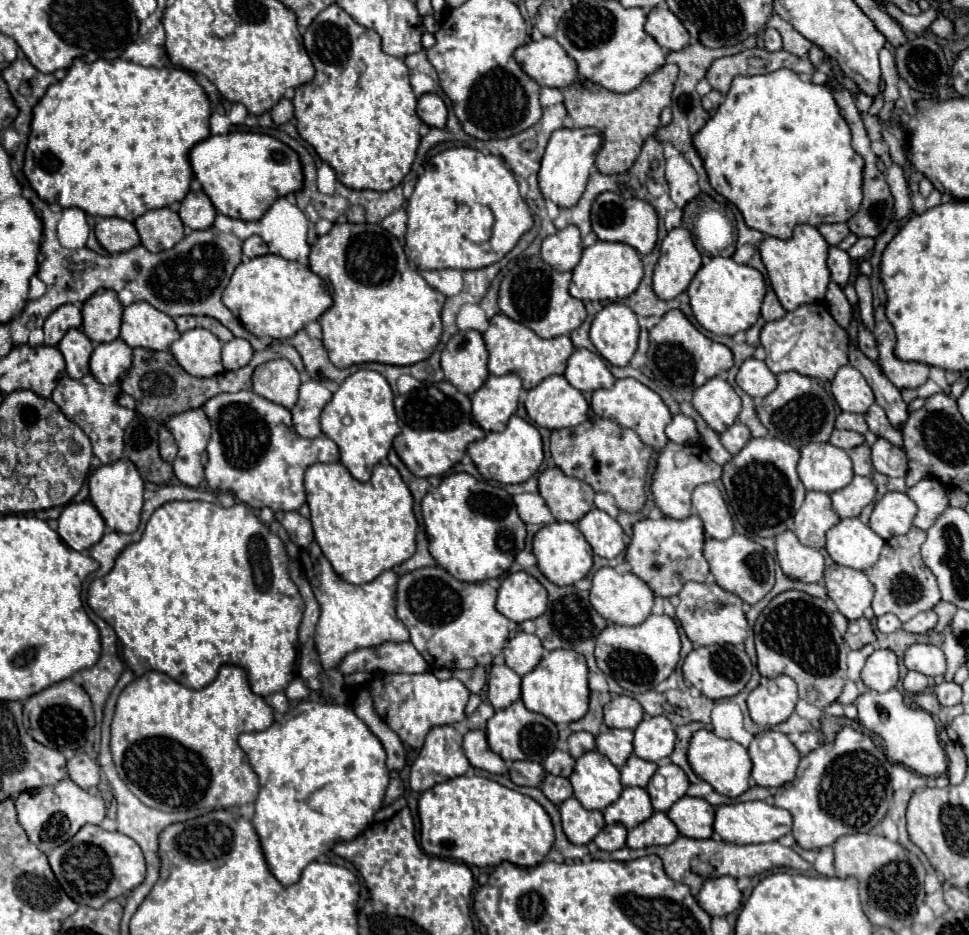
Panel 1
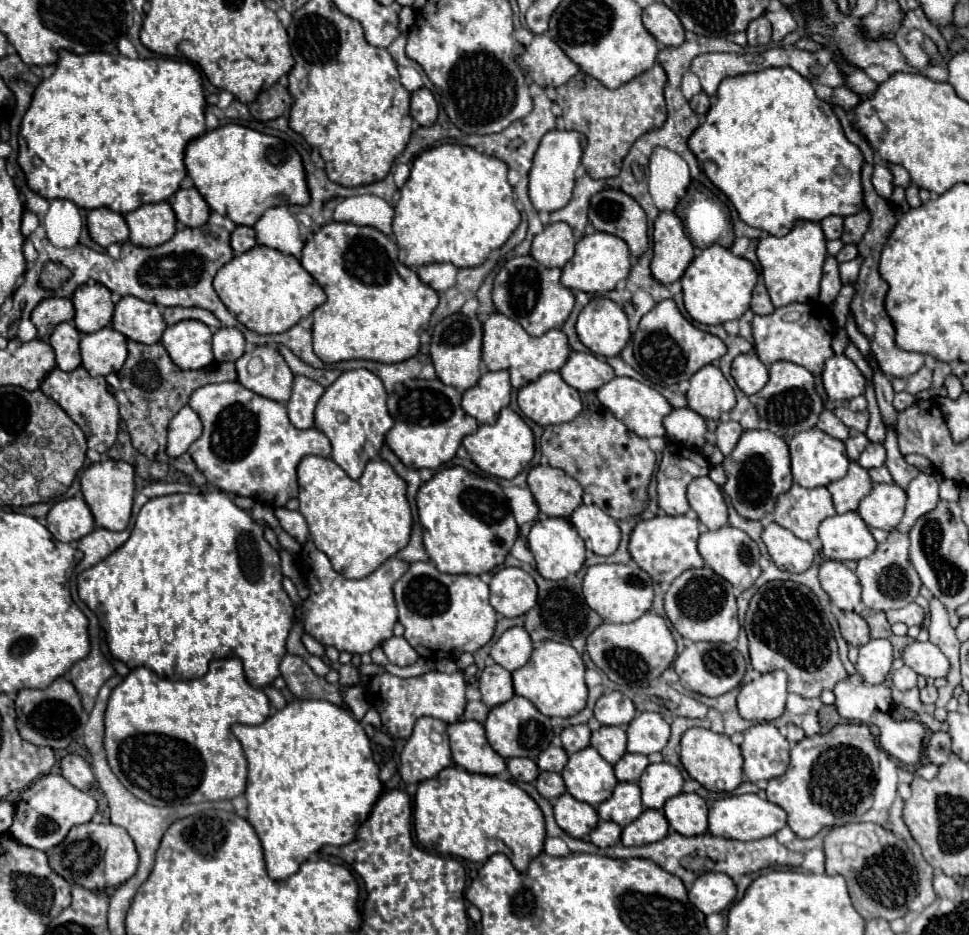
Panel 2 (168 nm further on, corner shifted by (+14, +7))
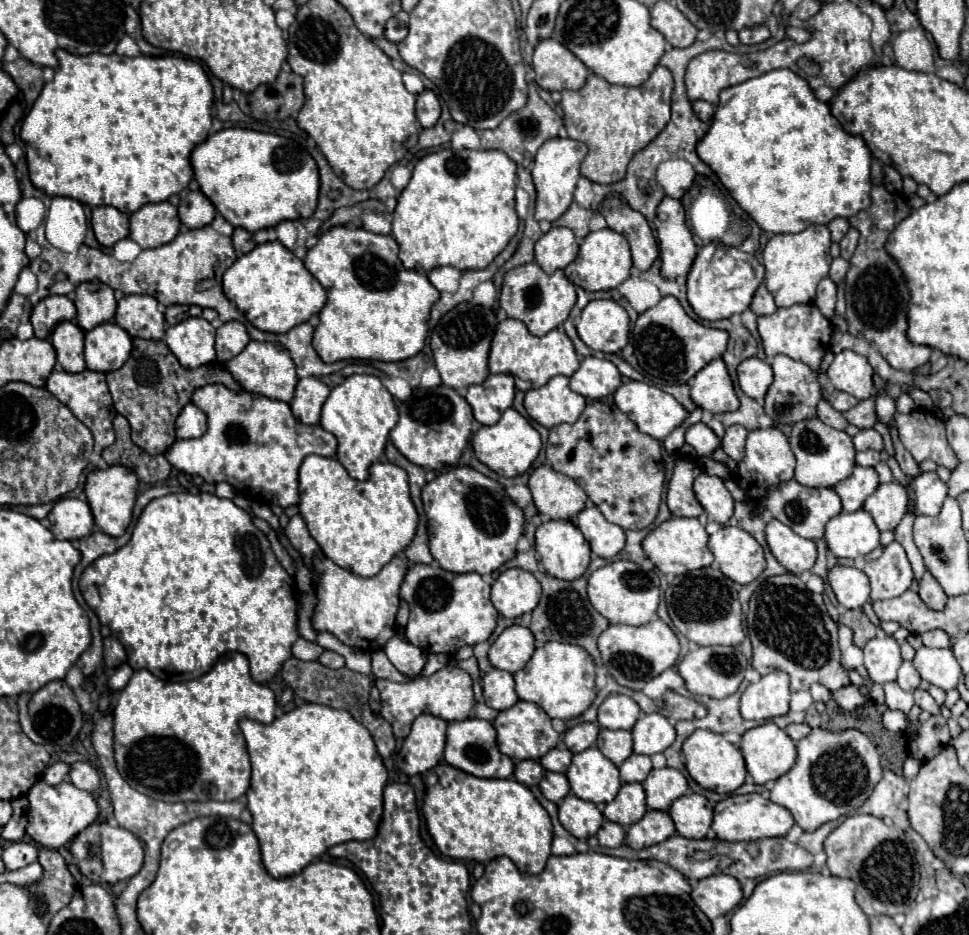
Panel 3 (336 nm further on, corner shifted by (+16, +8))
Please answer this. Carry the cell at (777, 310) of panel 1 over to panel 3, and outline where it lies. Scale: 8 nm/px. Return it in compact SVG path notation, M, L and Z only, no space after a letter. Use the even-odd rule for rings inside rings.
M764 284L758 286L758 290L756 290L756 294L754 294L754 300L752 300L752 304L750 304L750 310L752 310L756 316L776 312L774 298L772 298L772 294L768 292L768 288L766 288Z

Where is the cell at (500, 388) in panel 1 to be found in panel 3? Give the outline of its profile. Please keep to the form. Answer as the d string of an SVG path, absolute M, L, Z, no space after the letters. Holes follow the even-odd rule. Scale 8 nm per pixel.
M490 374L482 384L476 384L476 386L470 386L468 388L468 394L466 394L466 402L472 406L472 412L474 412L474 418L480 422L480 424L496 424L502 416L502 412L506 408L512 406L512 400L514 400L514 380L510 374Z

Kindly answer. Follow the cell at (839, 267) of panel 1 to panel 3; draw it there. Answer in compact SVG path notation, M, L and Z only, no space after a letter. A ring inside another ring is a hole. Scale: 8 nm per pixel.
M822 278L818 284L818 294L814 304L820 308L820 312L826 318L834 316L834 304L836 304L836 282L832 278Z

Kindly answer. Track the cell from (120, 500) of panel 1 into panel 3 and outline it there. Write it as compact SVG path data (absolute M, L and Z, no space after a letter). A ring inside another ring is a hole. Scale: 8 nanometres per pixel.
M114 464L104 470L94 470L88 474L84 494L88 498L90 508L94 508L94 522L102 532L110 536L122 536L126 532L126 528L132 522L132 506L136 502L136 490L138 490L138 476L130 468L124 468L122 464Z

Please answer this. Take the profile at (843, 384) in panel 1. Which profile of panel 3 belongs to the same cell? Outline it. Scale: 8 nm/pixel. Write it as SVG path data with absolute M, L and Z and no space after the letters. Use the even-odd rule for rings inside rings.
M842 350L840 354L836 354L826 370L828 380L836 390L852 394L858 400L872 396L872 372L874 370L870 362L852 350Z

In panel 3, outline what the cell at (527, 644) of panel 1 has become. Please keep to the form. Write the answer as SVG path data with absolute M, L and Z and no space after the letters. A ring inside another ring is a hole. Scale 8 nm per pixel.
M514 624L506 628L490 646L488 658L494 668L506 672L518 672L526 666L534 652L534 636L528 628Z

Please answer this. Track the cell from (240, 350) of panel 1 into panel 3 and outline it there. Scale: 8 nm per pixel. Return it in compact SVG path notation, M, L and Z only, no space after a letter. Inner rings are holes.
M226 322L216 330L216 358L218 362L228 362L232 356L238 356L246 344L250 342L250 336L240 322Z

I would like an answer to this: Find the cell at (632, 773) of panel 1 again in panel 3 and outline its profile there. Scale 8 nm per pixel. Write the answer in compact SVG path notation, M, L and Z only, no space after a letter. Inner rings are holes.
M632 754L624 764L620 766L620 778L622 782L644 782L648 772L652 770L650 758L644 754Z

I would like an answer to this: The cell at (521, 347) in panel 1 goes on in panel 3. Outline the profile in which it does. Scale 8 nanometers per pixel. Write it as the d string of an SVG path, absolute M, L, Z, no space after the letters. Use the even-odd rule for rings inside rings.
M506 318L502 320L492 336L488 368L492 374L512 374L516 380L516 388L526 392L530 388L544 386L552 376L572 376L578 368L580 358L570 342L570 338L560 330L550 330L546 336L532 336L528 328L520 320Z

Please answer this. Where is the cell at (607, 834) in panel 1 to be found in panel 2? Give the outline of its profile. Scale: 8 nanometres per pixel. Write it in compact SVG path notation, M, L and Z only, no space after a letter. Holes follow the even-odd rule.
M598 821L598 825L590 833L590 839L594 845L604 849L604 847L618 843L620 835L622 835L622 827L616 825L614 821Z

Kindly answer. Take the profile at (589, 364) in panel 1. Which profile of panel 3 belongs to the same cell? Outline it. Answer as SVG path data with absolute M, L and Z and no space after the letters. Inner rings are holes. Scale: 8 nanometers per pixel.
M596 356L582 358L578 370L570 376L570 388L592 400L602 400L604 396L614 394L620 384L622 376L618 368L610 360Z

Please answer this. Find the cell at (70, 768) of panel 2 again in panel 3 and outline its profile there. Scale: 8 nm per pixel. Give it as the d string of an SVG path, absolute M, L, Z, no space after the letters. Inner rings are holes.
M74 762L70 766L70 772L68 772L72 784L80 790L86 790L86 792L94 792L100 784L100 778L98 778L98 772L88 764L88 762Z

